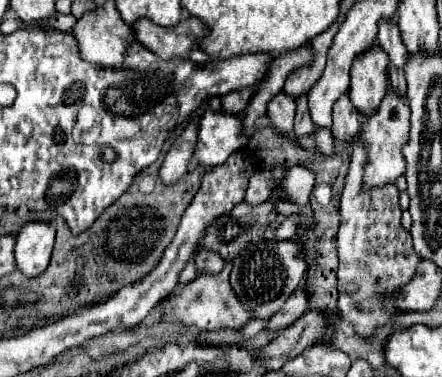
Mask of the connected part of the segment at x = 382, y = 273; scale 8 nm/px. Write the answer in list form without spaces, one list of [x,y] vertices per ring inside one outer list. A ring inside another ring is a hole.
[[[360,135],[354,137],[352,143],[352,163],[346,177],[346,185],[340,199],[340,229],[336,235],[338,249],[338,311],[344,319],[352,321],[354,329],[370,337],[376,327],[388,323],[396,313],[392,303],[386,307],[382,299],[388,299],[398,293],[398,287],[408,283],[414,275],[416,265],[420,263],[420,255],[412,247],[412,237],[400,225],[402,209],[398,205],[398,189],[394,183],[362,189],[364,185],[364,165],[368,163],[368,153]]]

